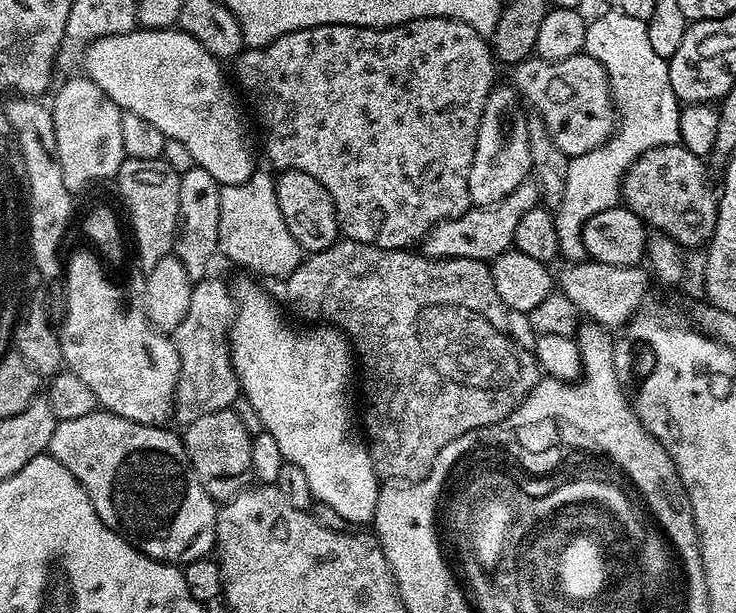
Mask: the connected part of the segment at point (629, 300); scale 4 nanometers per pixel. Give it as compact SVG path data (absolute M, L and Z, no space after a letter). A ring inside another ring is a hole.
M591 258L568 262L563 266L565 268L560 276L558 272L559 291L564 292L570 302L574 302L581 317L603 324L609 330L620 330L641 311L640 303L648 292L649 276L647 271L643 272L643 267L610 266Z

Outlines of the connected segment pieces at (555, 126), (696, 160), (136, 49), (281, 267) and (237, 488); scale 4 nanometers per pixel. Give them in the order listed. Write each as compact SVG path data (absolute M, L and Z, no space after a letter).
M581 54L565 60L529 58L511 69L511 87L520 93L546 124L549 137L569 157L598 150L616 130L618 113L612 103L606 70L592 56Z
M681 143L646 150L624 172L620 187L623 203L645 225L661 228L661 233L675 240L681 249L703 249L712 240L720 205L717 189L712 189L704 164L707 163L698 154L690 154Z
M179 27L140 28L135 32L118 34L117 36L103 36L97 40L93 40L91 44L87 45L87 47L83 49L82 68L88 79L95 82L98 86L98 90L105 92L105 94L109 96L109 98L112 99L112 101L116 103L121 110L138 114L138 118L146 118L146 122L150 122L153 126L158 126L158 130L162 130L162 134L165 138L182 142L182 146L186 146L186 150L190 150L193 161L208 162L204 160L248 160L251 158L252 152L248 149L248 132L244 129L244 116L240 113L241 101L239 99L236 101L235 98L232 97L233 85L231 83L229 83L230 85L224 84L224 72L220 69L223 68L221 61L217 60L215 56L211 56L211 54L209 54L209 52L194 38L190 38L190 34L181 32Z
M256 172L237 184L225 183L220 189L220 209L218 210L218 252L222 257L261 272L264 276L286 278L302 259L302 249L294 242L294 234L286 230L282 210L278 210L276 181L264 172Z
M223 408L214 414L202 414L202 418L194 418L194 422L190 422L183 429L182 439L188 460L192 464L198 482L202 482L206 494L210 494L213 500L227 502L238 495L242 489L249 487L250 481L253 479L252 459L250 458L252 437L253 433L248 432L243 418L232 408Z

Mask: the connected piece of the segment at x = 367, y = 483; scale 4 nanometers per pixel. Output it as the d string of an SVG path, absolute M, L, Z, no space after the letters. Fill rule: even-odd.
M240 280L230 288L234 301L234 315L232 317L232 326L228 329L228 349L232 355L232 365L236 371L236 376L240 380L240 390L243 399L248 399L250 407L256 411L256 416L260 419L259 427L265 432L269 432L274 438L274 442L278 442L278 450L282 450L285 461L287 463L298 466L298 470L302 470L302 474L306 474L306 478L310 482L310 490L312 491L313 501L325 504L333 508L337 514L342 514L342 518L349 526L356 524L373 523L378 505L381 503L380 496L381 481L376 475L372 459L370 458L369 443L361 429L358 427L358 392L352 389L352 383L358 380L358 364L354 359L354 349L347 336L340 331L339 328L331 326L300 326L304 328L295 328L290 321L284 317L285 309L272 301L272 296L264 288L259 288L256 284L251 284L248 280Z

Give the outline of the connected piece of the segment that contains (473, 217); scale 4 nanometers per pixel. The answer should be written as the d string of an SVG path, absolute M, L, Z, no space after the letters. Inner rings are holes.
M531 179L524 180L502 202L487 206L473 206L453 220L433 226L422 241L422 252L433 260L474 258L491 262L513 247L514 230L520 219L541 203L539 187Z

